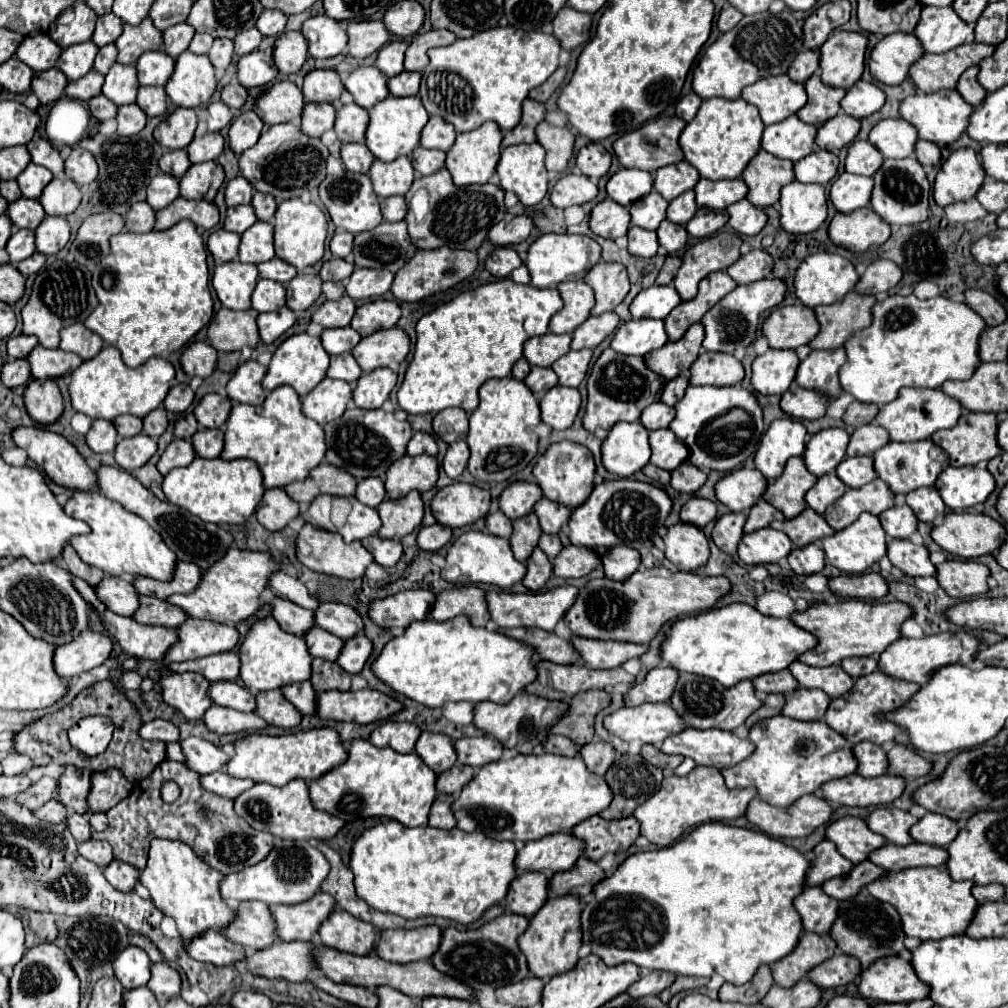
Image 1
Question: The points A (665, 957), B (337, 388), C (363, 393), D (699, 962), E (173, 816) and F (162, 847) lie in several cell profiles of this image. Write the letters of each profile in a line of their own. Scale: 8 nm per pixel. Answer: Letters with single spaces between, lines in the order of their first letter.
A D
B
C
E
F

